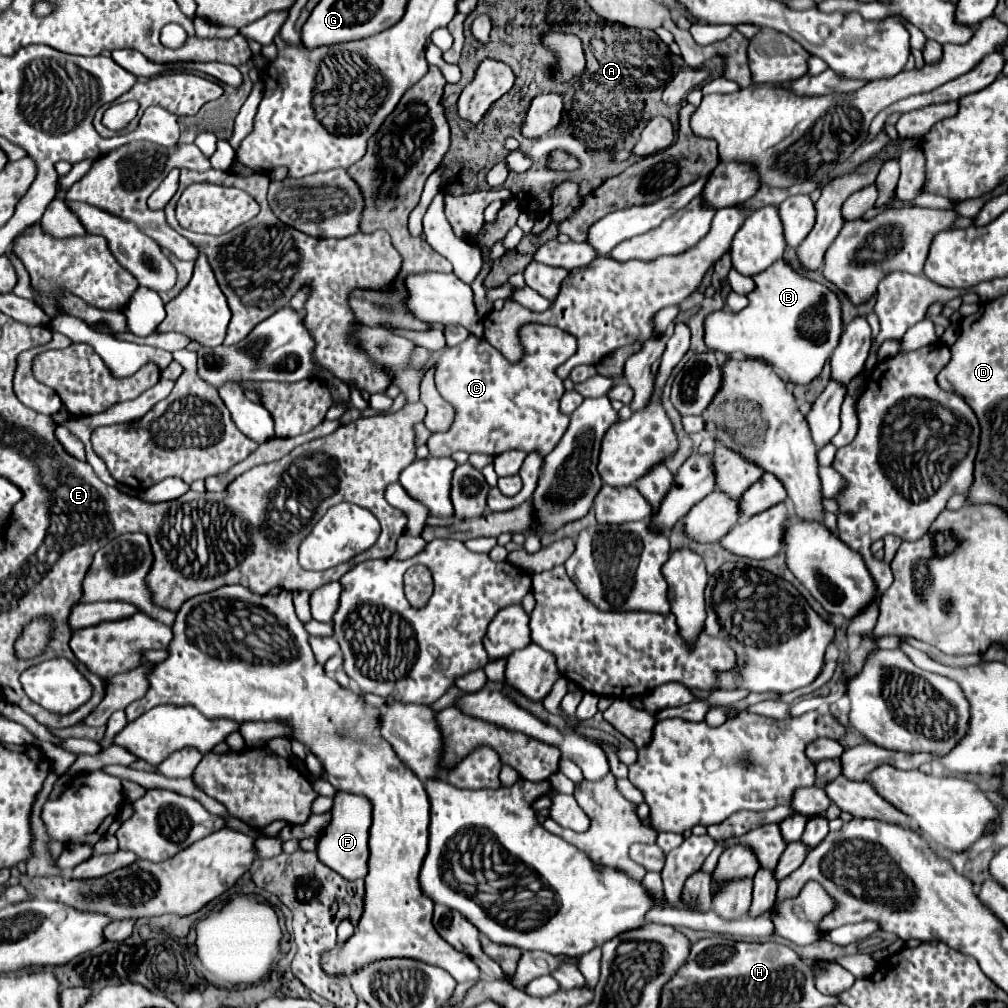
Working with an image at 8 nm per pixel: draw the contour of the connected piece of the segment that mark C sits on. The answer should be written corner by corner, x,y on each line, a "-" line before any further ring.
528,324
522,328
522,344
524,358
518,364
510,364
488,340
476,336
468,336
462,344
442,350
436,388
444,400
454,404
456,420
448,432
431,435
426,443
430,456
446,457
456,450
488,456
508,450
536,450
540,456
552,452
570,420
558,408
564,384
556,376
556,368
576,352
576,340
560,328

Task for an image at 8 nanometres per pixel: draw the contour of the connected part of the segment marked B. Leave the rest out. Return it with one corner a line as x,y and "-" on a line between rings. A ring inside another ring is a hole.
780,260
778,264
772,264
766,272
762,272
762,276
754,276
756,282
756,290
748,294
748,308
744,308
738,314
732,312
712,312
704,326
706,326
706,336
704,342
708,348
712,348
714,352
724,352
724,354
732,354
732,352
742,352
746,356
752,356
756,360
762,360
766,364
772,364
776,370
782,370
780,374
786,376
794,382
794,384
808,384
812,382
824,362
828,360
828,356
834,352
834,348
838,346
838,340
842,335
842,319
841,319
841,301
838,292
828,290
826,286
818,284
818,282
810,282
804,276
800,276
798,272
794,272
784,260

